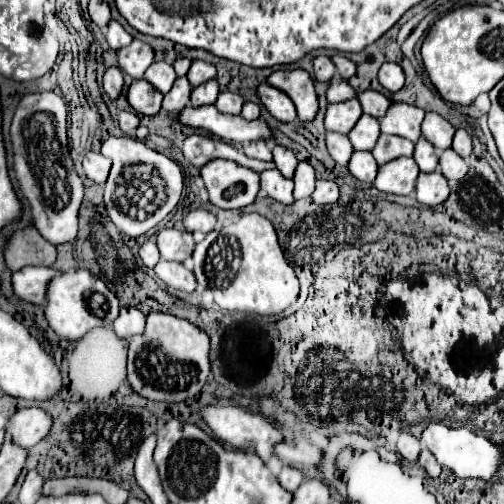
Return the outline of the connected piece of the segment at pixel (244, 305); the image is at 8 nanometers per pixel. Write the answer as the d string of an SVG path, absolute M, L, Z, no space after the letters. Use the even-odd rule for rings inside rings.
M242 215L236 223L208 233L194 249L194 275L202 289L208 289L218 307L226 311L246 311L258 315L278 315L298 297L298 279L284 259L274 225L258 215ZM240 247L240 265L238 265Z

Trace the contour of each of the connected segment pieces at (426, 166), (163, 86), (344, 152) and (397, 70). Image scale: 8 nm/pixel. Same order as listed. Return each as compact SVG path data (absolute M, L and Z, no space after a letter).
M420 137L414 145L414 161L418 163L420 171L430 173L438 169L438 151L432 143L428 143L424 137Z
M156 61L152 63L146 73L144 73L144 79L150 81L158 91L162 93L168 93L176 81L176 73L174 73L174 67L170 63L164 63L164 61Z
M326 131L326 147L330 157L338 163L338 165L348 165L348 159L352 155L352 143L348 141L346 135L342 133L334 133L334 131Z
M384 63L378 71L378 81L388 91L398 91L404 85L404 73L398 63Z

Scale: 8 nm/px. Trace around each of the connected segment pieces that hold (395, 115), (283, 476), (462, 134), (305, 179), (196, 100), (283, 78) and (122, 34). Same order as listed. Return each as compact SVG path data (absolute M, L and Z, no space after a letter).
M392 103L388 113L380 119L380 129L382 133L400 135L414 143L420 137L420 123L424 115L426 111L420 107L412 107L408 103Z
M282 467L278 473L278 481L286 491L296 491L296 487L304 481L304 475L294 467Z
M456 129L454 133L454 141L452 141L452 149L460 155L460 157L468 157L472 153L472 139L468 135L466 129Z
M300 161L298 163L298 169L296 169L296 175L294 175L294 199L304 199L304 197L310 197L314 193L314 183L316 183L316 177L314 177L314 167L306 161Z
M210 79L210 81L206 81L206 83L202 83L202 85L198 85L198 87L192 89L190 103L194 107L198 107L198 105L212 105L216 101L218 93L220 93L218 91L218 81Z
M278 69L266 79L272 87L282 89L294 101L300 121L314 119L318 111L318 97L314 93L314 83L304 69Z
M112 19L112 21L108 23L108 27L106 27L106 41L108 41L108 45L116 51L116 49L128 45L128 43L132 41L132 37L124 31L124 27L122 27L118 21Z

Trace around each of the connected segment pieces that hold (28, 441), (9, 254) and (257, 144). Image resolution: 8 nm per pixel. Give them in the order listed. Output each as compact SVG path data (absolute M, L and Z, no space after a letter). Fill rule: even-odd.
M42 407L20 409L6 425L6 435L12 437L14 443L30 449L38 441L42 441L52 429L52 415Z
M34 225L16 229L4 243L4 261L10 271L26 265L52 265L54 259L56 247L48 243Z
M262 139L246 143L242 149L244 149L244 153L246 153L248 157L260 159L260 161L272 161L272 149L270 149L270 145L264 143Z

